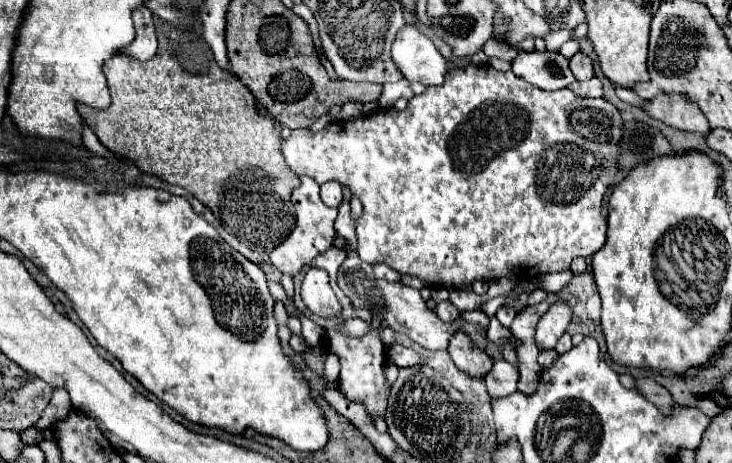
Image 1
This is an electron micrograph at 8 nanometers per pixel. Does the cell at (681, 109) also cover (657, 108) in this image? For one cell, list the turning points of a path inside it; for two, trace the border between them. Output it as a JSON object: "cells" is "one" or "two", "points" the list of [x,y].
{"cells":"one","points":[[669,112]]}

